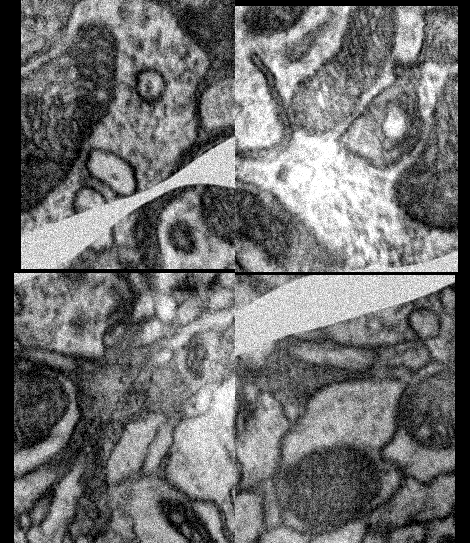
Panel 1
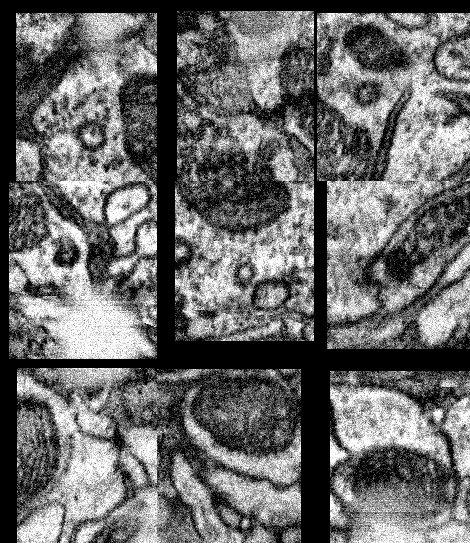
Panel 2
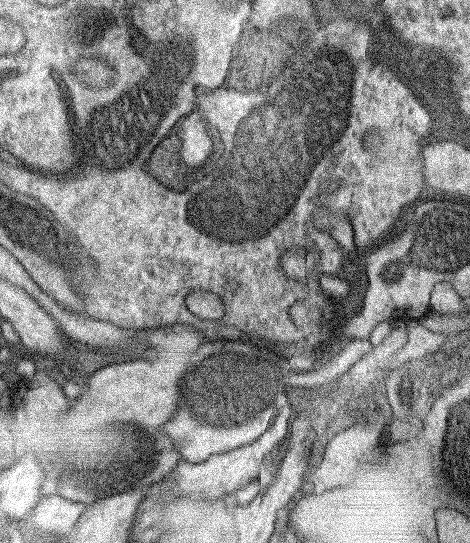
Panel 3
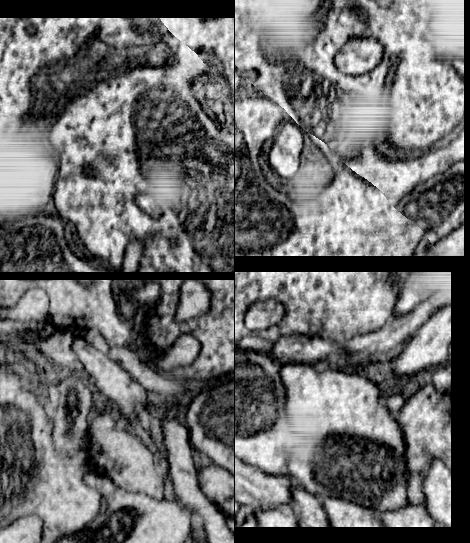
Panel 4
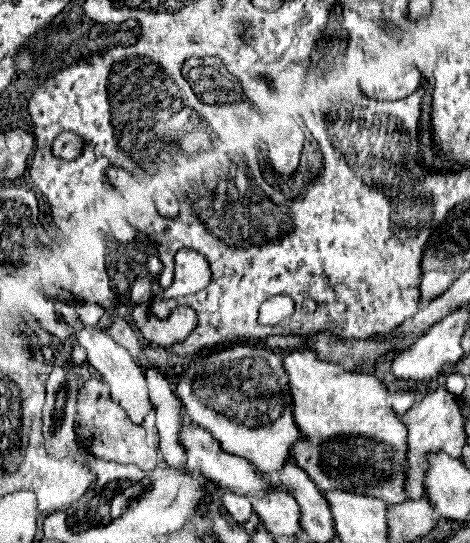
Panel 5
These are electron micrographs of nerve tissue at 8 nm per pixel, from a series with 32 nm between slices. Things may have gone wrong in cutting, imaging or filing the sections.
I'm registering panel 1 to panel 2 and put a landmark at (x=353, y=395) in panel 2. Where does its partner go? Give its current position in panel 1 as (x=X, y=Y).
(x=377, y=389)

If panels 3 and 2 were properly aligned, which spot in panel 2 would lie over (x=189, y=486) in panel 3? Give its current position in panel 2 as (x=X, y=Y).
(x=288, y=510)

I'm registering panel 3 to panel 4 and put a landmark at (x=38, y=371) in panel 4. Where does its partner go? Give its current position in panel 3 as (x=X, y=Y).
(x=440, y=364)

